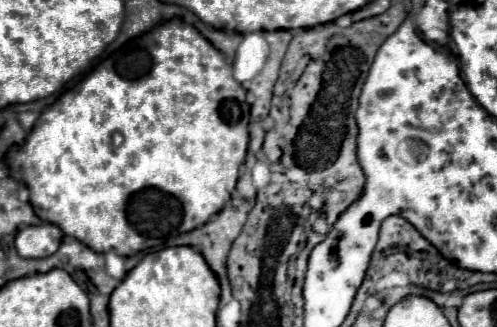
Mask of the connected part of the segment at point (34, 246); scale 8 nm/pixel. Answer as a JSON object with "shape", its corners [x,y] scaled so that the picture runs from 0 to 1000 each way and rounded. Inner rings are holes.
{"shape":[[[101,682],[56,688],[32,713],[32,768],[40,786],[97,786],[105,780],[125,737],[125,706]],[[105,700],[105,725],[101,725]]]}

